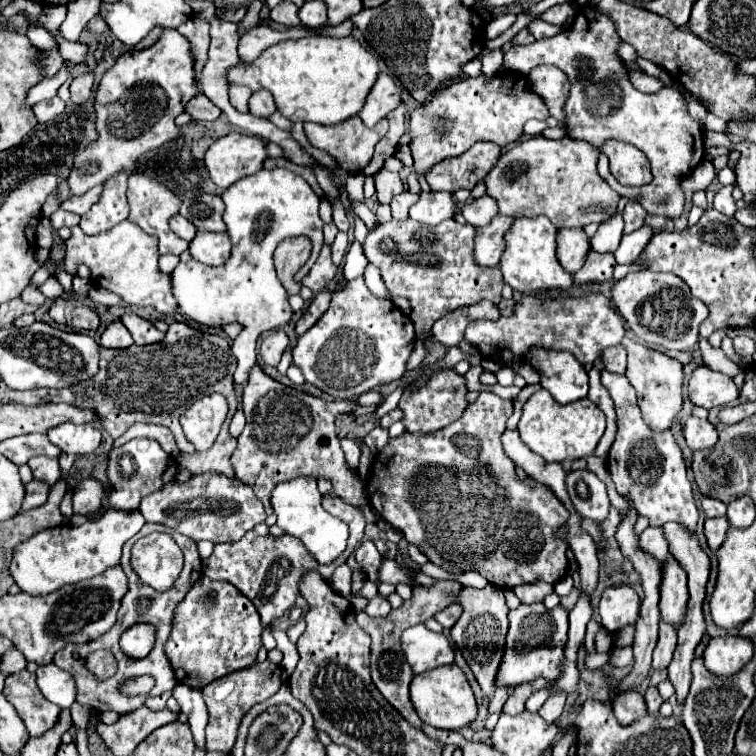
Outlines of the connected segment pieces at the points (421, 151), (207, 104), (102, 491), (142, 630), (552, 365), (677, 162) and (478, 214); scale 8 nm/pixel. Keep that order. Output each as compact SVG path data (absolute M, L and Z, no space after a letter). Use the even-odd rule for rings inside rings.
M506 71L494 75L490 81L484 77L464 77L456 81L444 91L432 95L428 103L412 111L410 115L410 133L412 133L412 157L418 171L430 169L434 163L440 163L446 157L460 155L468 151L476 141L494 141L500 147L514 143L522 135L522 127L530 119L546 119L548 107L540 95L530 91L530 83L526 75L516 75L516 71ZM444 117L450 119L454 125L450 133L440 135L436 121Z
M202 93L194 95L186 105L184 105L184 111L190 113L190 117L194 121L214 121L220 117L220 109Z
M88 477L88 479L82 479L76 489L74 489L74 513L78 515L86 515L90 511L96 511L104 505L104 499L106 499L106 487L94 479L94 477Z
M144 623L130 627L120 639L122 651L134 659L148 655L148 651L152 649L152 643L154 643L154 631L152 631L152 627L144 625Z
M548 353L540 365L540 385L560 403L568 405L588 395L588 373L572 353Z
M586 7L578 13L572 27L562 35L552 37L552 65L562 69L570 81L570 93L564 103L566 129L570 139L584 139L594 145L614 137L636 145L650 161L654 181L640 189L622 187L610 173L608 159L598 161L600 177L622 197L638 201L650 215L678 219L684 211L682 181L696 169L704 157L702 127L690 115L688 103L680 91L664 87L650 95L634 89L628 79L628 69L618 57L618 41L614 23L596 9ZM696 145L696 163L692 163Z
M484 195L484 197L480 197L480 199L468 199L464 205L462 205L462 217L470 223L470 225L474 225L474 227L482 227L482 225L488 225L490 223L490 219L496 215L496 211L498 211L498 205L496 205L496 201L492 199L492 197L488 197L488 195Z

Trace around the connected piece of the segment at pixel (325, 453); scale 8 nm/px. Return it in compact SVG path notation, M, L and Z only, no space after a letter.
M260 367L252 369L250 379L242 391L246 427L238 437L236 451L232 453L232 465L236 477L254 489L268 515L274 513L274 507L270 503L274 487L298 477L324 477L332 481L336 495L346 503L356 507L368 505L366 483L356 475L356 471L350 469L334 431L336 415L340 415L342 411L354 411L356 407L356 399L328 403L320 397L310 397L302 391L284 387L282 383L262 373Z

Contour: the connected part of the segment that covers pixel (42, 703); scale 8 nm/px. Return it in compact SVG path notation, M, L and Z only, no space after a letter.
M26 669L6 677L4 697L14 705L16 713L26 725L28 735L32 737L48 731L58 719L60 707L44 699L36 685L36 675Z

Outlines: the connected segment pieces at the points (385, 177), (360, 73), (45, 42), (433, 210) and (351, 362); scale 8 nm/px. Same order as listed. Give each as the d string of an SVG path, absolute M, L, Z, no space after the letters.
M382 169L374 175L376 181L376 195L380 203L390 203L394 195L400 195L404 191L404 185L398 177L398 173L392 173L388 169Z
M306 37L268 47L256 61L238 61L228 73L228 85L244 85L252 91L266 89L274 95L278 111L290 121L336 125L356 115L380 72L376 55L354 37Z
M28 25L28 31L26 31L26 37L30 39L30 43L38 49L54 49L56 43L52 41L50 33L42 31L42 29L36 29L34 25Z
M428 191L428 193L420 193L418 203L412 205L410 217L420 223L438 225L444 219L452 217L452 209L454 209L454 199L450 193Z
M359 277L346 285L346 295L344 289L334 291L328 311L310 331L298 337L292 349L292 365L302 369L308 383L334 399L352 399L370 389L398 381L406 371L406 361L414 343L414 327L408 315L392 301L374 297L364 277Z

